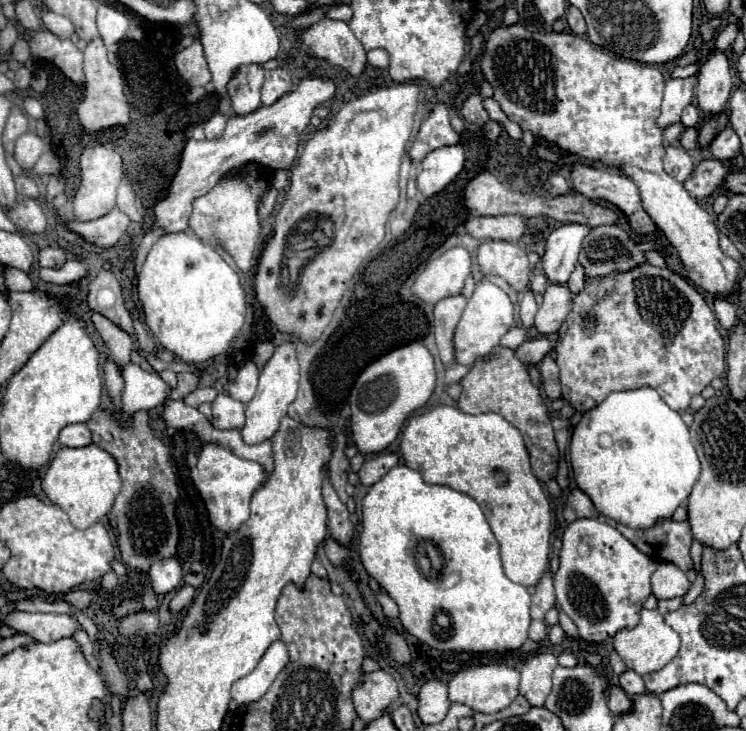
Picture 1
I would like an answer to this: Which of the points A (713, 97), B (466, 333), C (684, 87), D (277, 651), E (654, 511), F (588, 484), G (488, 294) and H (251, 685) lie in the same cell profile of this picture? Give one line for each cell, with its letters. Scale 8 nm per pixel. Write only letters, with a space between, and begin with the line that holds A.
A
B G
C
D H
E F

